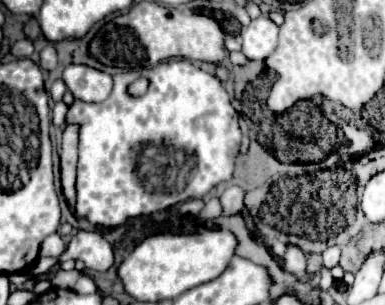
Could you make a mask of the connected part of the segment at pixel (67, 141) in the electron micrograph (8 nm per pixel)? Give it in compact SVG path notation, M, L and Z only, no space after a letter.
M65 126L63 146L61 146L61 188L71 210L75 208L77 200L75 168L77 168L77 128Z

